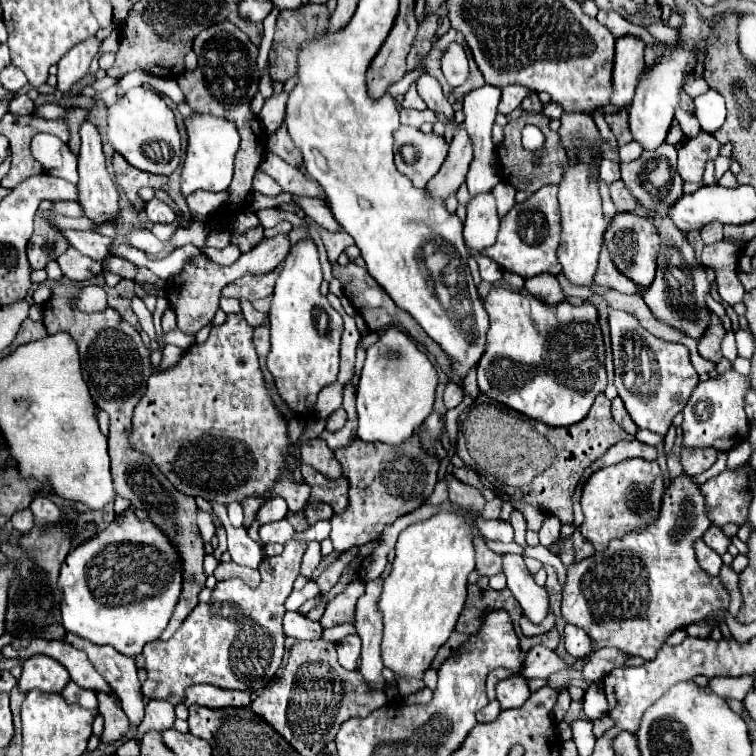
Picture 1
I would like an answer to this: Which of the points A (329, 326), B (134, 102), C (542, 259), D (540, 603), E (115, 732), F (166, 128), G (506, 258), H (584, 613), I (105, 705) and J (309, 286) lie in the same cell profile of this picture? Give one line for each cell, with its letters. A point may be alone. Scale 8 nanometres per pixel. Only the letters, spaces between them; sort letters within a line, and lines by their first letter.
A J
B F
C G
D
E I
H

